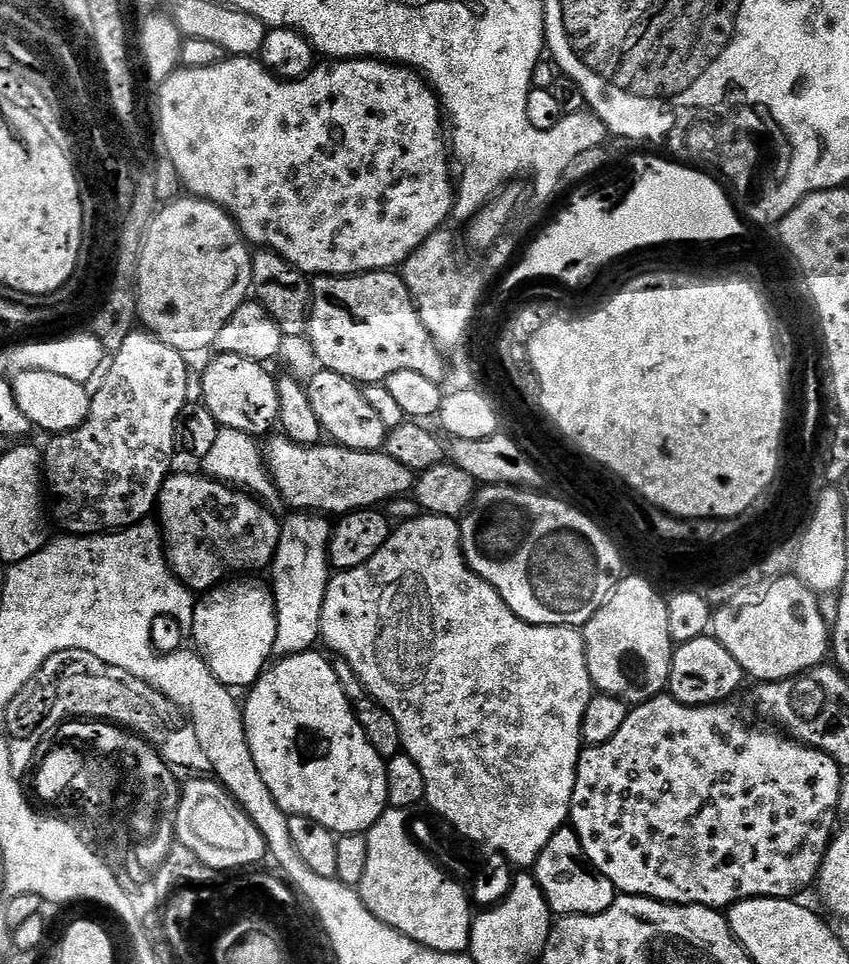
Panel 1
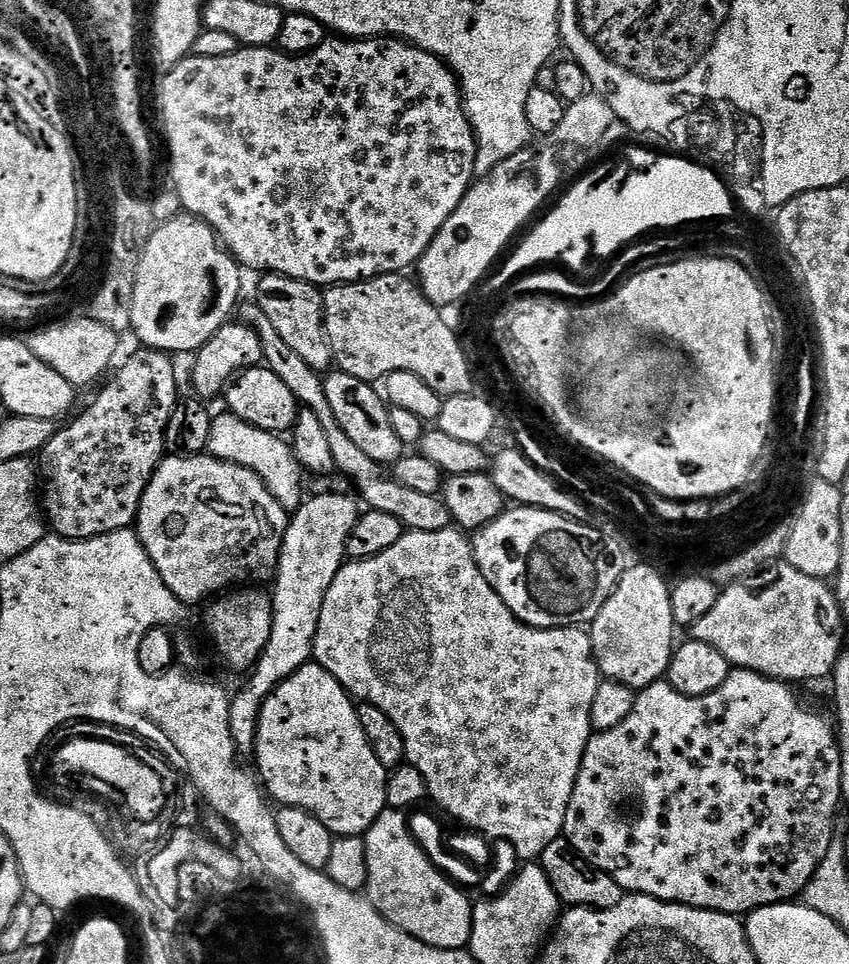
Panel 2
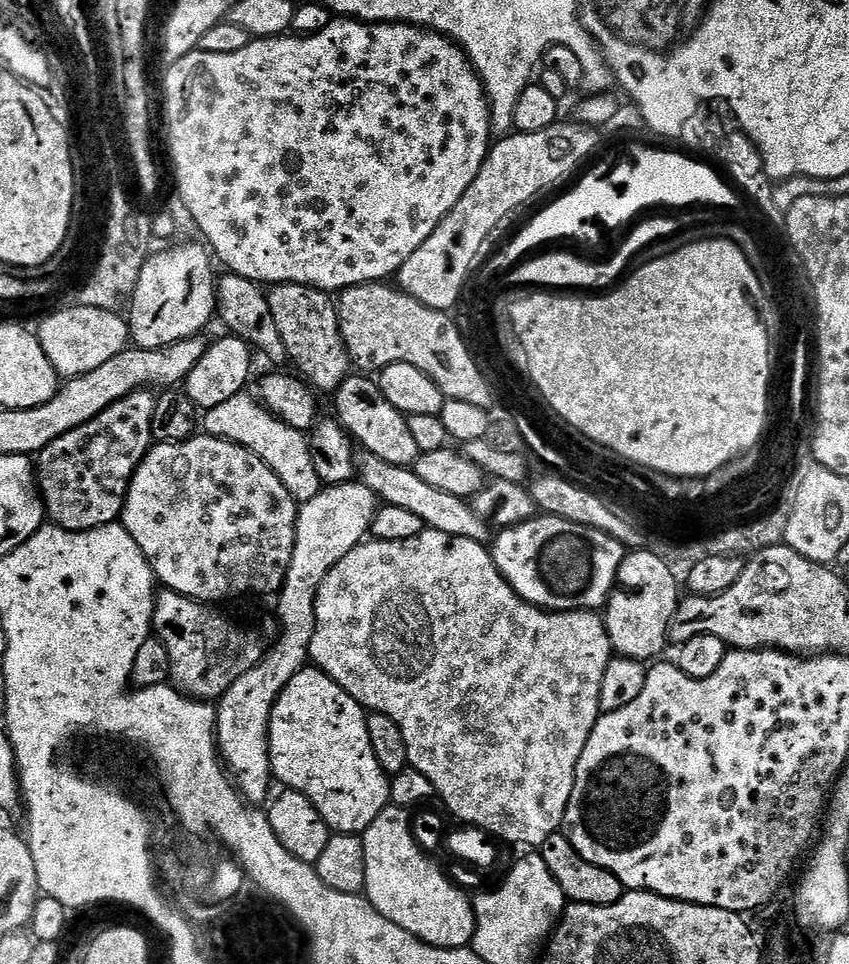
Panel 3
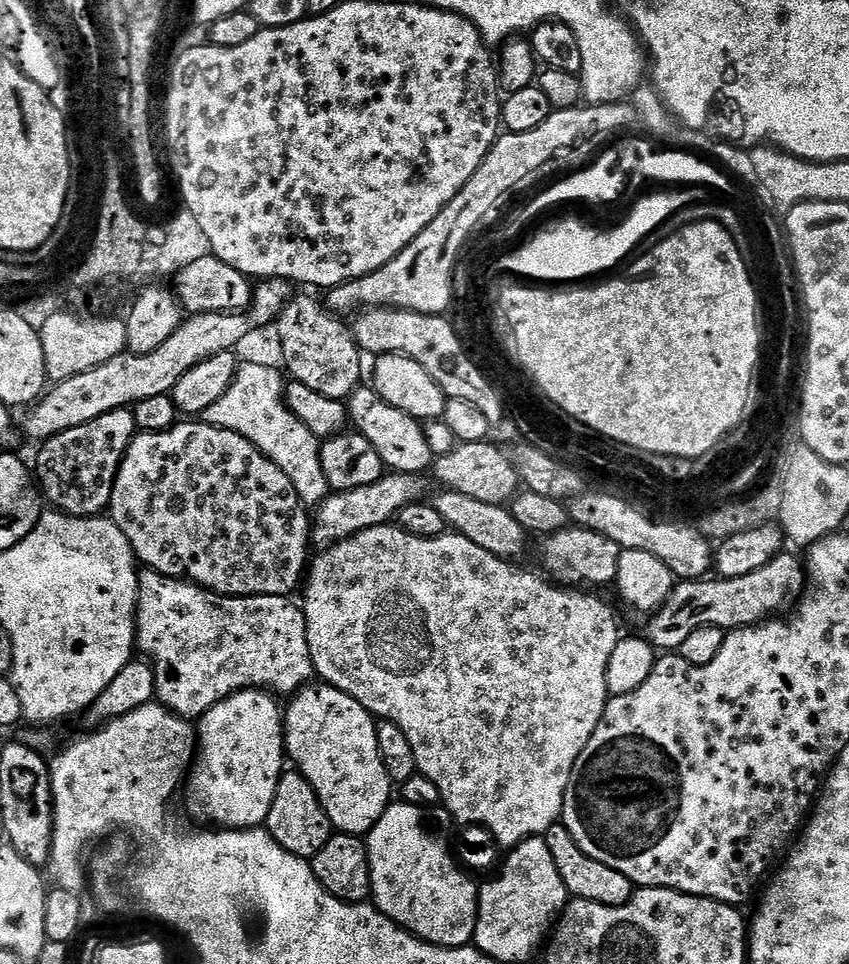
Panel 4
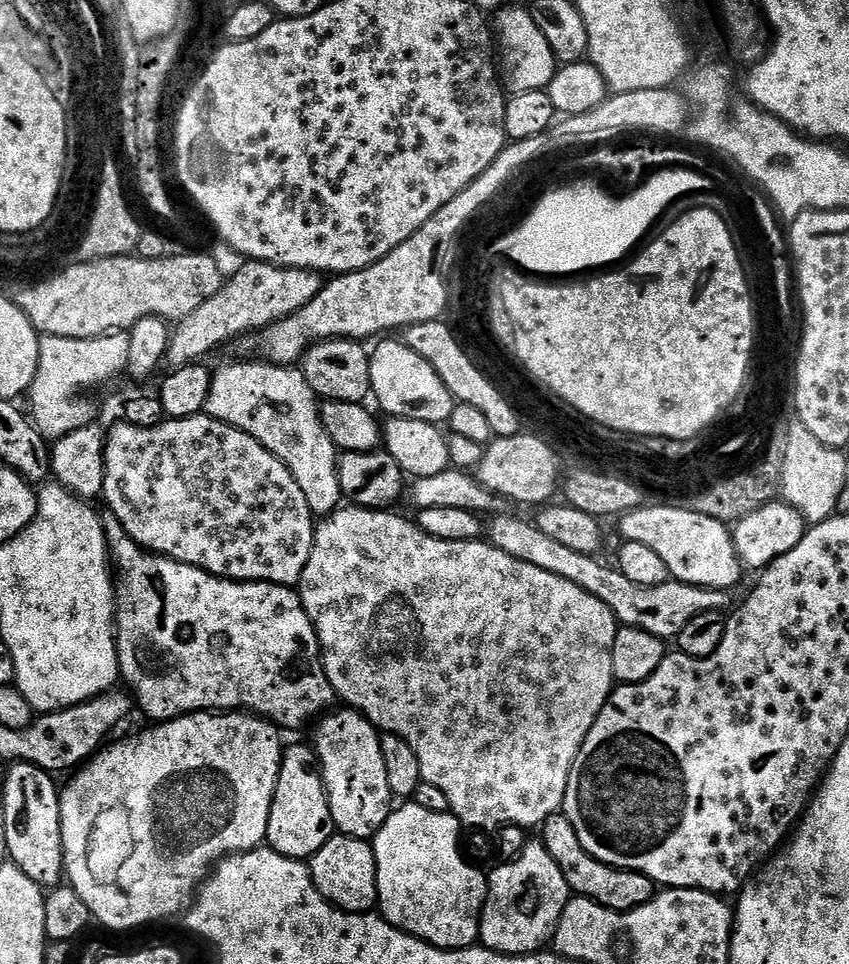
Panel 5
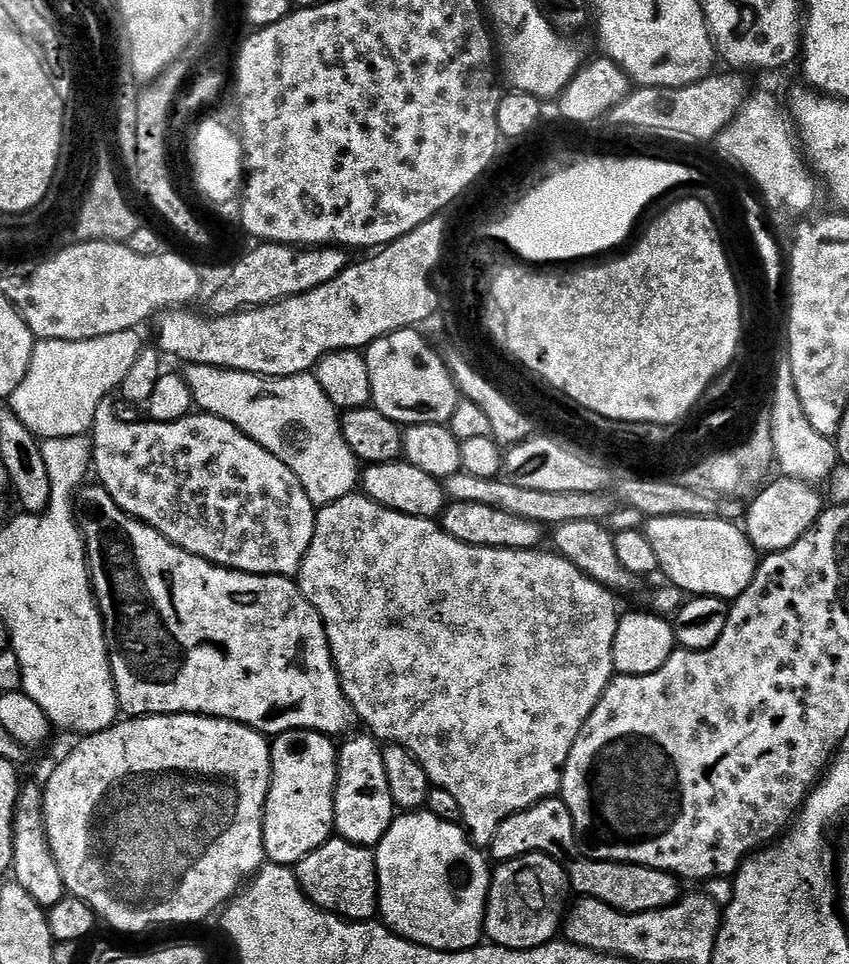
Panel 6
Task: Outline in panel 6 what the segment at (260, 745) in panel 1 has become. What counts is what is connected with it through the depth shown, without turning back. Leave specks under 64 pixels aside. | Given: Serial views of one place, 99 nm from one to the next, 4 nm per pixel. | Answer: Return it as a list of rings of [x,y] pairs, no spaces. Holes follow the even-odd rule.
[[[360,735],[345,739],[338,748],[334,828],[343,839],[352,844],[375,846],[380,843],[393,822],[394,805],[390,798],[390,782],[386,782],[386,766],[381,745],[371,735]]]

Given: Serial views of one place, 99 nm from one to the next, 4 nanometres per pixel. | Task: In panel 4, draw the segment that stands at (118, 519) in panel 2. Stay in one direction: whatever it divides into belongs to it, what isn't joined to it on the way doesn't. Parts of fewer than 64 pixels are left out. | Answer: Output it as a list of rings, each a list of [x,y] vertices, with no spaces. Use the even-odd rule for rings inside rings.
[[[119,408],[43,441],[36,456],[36,468],[34,464],[34,476],[43,499],[67,516],[101,515],[111,505],[120,463],[137,435],[134,412]]]

